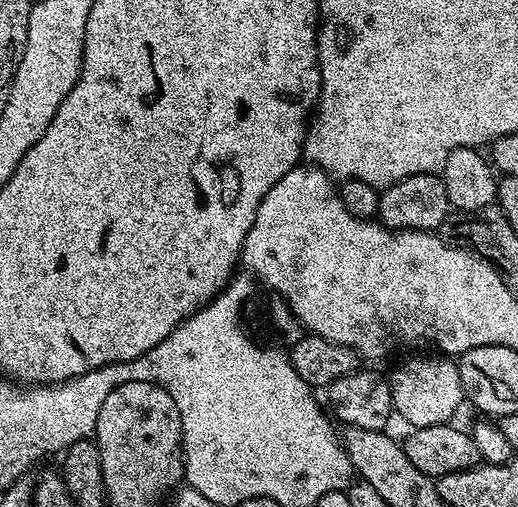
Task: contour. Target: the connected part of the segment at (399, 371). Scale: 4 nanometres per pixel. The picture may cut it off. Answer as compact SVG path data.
M446 356L434 357L438 358L410 358L388 374L394 414L415 430L447 425L453 419L450 417L464 406L457 361Z

